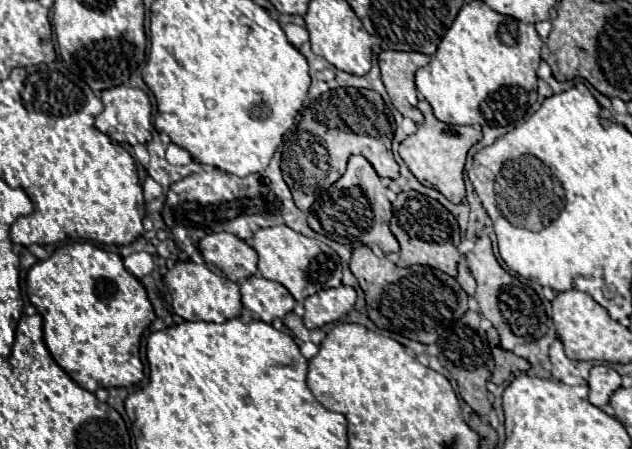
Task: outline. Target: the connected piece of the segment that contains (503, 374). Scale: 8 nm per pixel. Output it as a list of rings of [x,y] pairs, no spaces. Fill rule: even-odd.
[[[494,327],[487,331],[487,340],[491,341],[491,355],[493,355],[493,361],[495,361],[495,371],[491,375],[491,381],[495,385],[501,385],[503,381],[511,379],[513,375],[525,373],[525,369],[529,369],[531,365],[525,359],[517,357],[515,353],[501,349],[497,336],[499,335]]]

